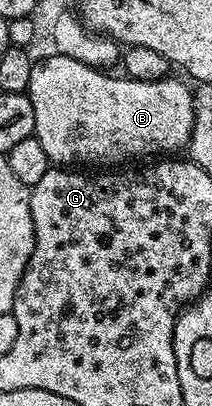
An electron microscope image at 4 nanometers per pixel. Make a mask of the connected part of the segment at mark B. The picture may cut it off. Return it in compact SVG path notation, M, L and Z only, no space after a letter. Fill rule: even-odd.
M58 52L52 56L34 64L27 90L31 107L35 107L35 135L43 143L50 162L61 167L117 167L124 157L149 159L154 155L173 155L176 149L184 150L188 146L195 119L195 93L183 82L176 81L176 76L160 77L158 81L136 81L124 75L109 77L113 75L87 67L79 59Z

